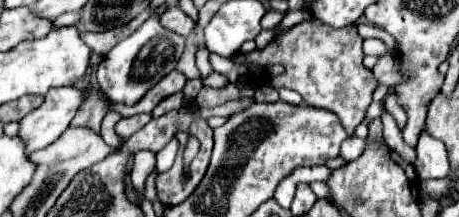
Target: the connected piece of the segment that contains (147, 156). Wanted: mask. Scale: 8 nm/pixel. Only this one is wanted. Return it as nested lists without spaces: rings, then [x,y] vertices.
[[[142,150],[142,152],[136,152],[134,154],[134,168],[132,168],[132,174],[130,174],[130,180],[132,180],[132,186],[144,194],[144,182],[148,178],[148,174],[156,168],[156,154],[150,152],[150,150]]]

